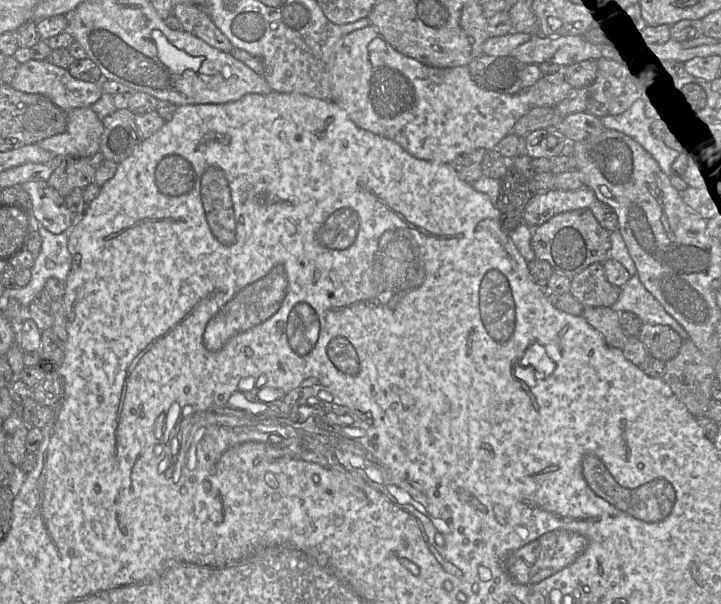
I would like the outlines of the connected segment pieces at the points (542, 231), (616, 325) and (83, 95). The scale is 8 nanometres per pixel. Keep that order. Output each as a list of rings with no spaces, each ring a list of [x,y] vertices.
[[[578,209],[553,216],[533,228],[531,247],[535,258],[548,262],[553,272],[570,280],[594,263],[604,263],[611,248],[610,232],[600,226],[589,209]]]
[[[583,307],[582,316],[589,325],[603,335],[609,346],[622,350],[628,336],[620,325],[618,312],[611,307]]]
[[[31,59],[20,65],[10,85],[21,92],[41,94],[65,111],[91,107],[103,94],[101,83],[85,82],[74,78],[65,68],[47,60]]]

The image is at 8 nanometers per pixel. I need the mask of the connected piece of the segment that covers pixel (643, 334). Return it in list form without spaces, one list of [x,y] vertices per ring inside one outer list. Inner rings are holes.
[[[643,324],[638,338],[648,355],[664,362],[678,354],[683,342],[680,335],[668,325]]]

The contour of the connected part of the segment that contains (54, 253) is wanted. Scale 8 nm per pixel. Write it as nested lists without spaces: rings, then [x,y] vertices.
[[[41,224],[37,231],[42,244],[31,268],[30,282],[24,287],[5,289],[2,295],[2,300],[16,300],[23,308],[29,308],[49,278],[65,283],[71,269],[69,232],[53,234]]]

